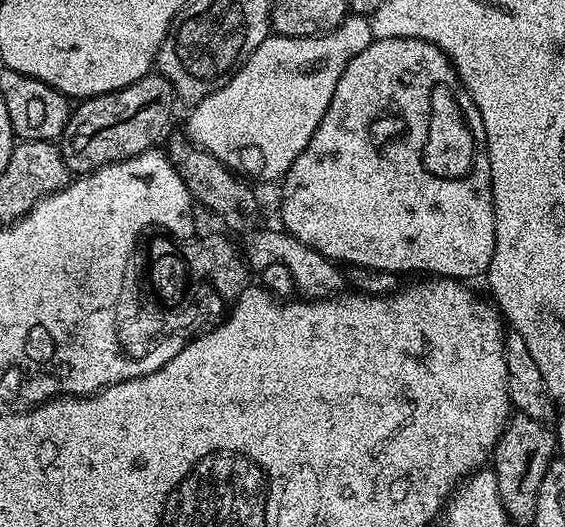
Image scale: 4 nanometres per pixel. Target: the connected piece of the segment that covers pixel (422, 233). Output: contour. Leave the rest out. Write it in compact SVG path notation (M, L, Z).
M394 37L393 39L375 39L365 51L358 53L345 67L341 79L337 79L337 91L333 91L333 99L329 101L329 107L317 123L317 131L309 139L305 151L301 151L299 159L291 164L291 168L281 179L283 185L283 225L282 228L290 233L301 243L305 243L313 251L317 251L322 257L328 257L330 261L344 263L349 267L359 266L368 271L381 273L393 273L404 275L410 269L424 269L424 274L438 275L441 277L454 277L456 279L471 279L478 273L486 274L491 268L493 259L493 247L497 232L497 218L495 204L491 194L491 168L487 153L483 151L474 154L470 172L459 178L438 178L429 170L423 168L423 148L429 135L430 97L436 85L454 86L457 78L451 60L443 54L433 43L421 39L405 39Z

